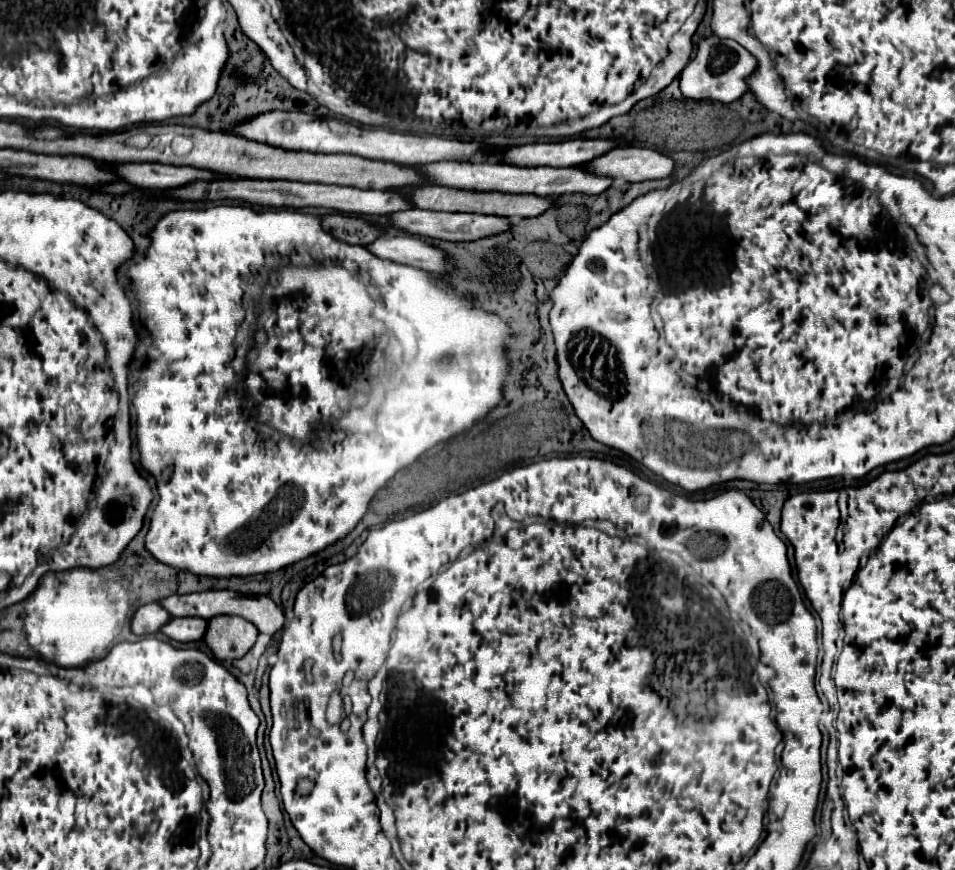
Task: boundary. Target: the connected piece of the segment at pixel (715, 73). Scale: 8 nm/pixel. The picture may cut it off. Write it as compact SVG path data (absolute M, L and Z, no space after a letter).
M710 36L710 38L700 40L696 58L692 58L688 66L682 70L680 90L686 98L692 98L692 100L716 100L716 102L730 104L746 92L744 78L750 76L754 68L756 68L756 58L738 42Z

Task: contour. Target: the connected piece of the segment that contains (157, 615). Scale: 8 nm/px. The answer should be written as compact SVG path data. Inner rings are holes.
M158 602L144 604L132 618L132 632L138 636L156 634L168 620L172 620L172 616L168 614L168 610L164 610L164 606L158 606Z

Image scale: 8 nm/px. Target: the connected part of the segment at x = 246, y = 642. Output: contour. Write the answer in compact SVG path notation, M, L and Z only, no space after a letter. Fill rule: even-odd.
M216 616L208 622L204 636L208 648L218 660L242 658L256 642L258 630L252 622L238 616Z

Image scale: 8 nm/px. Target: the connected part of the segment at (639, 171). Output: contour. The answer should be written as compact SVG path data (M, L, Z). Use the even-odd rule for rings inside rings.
M624 146L592 160L590 164L584 164L584 168L602 176L612 176L616 180L642 182L672 176L674 160L650 148Z

